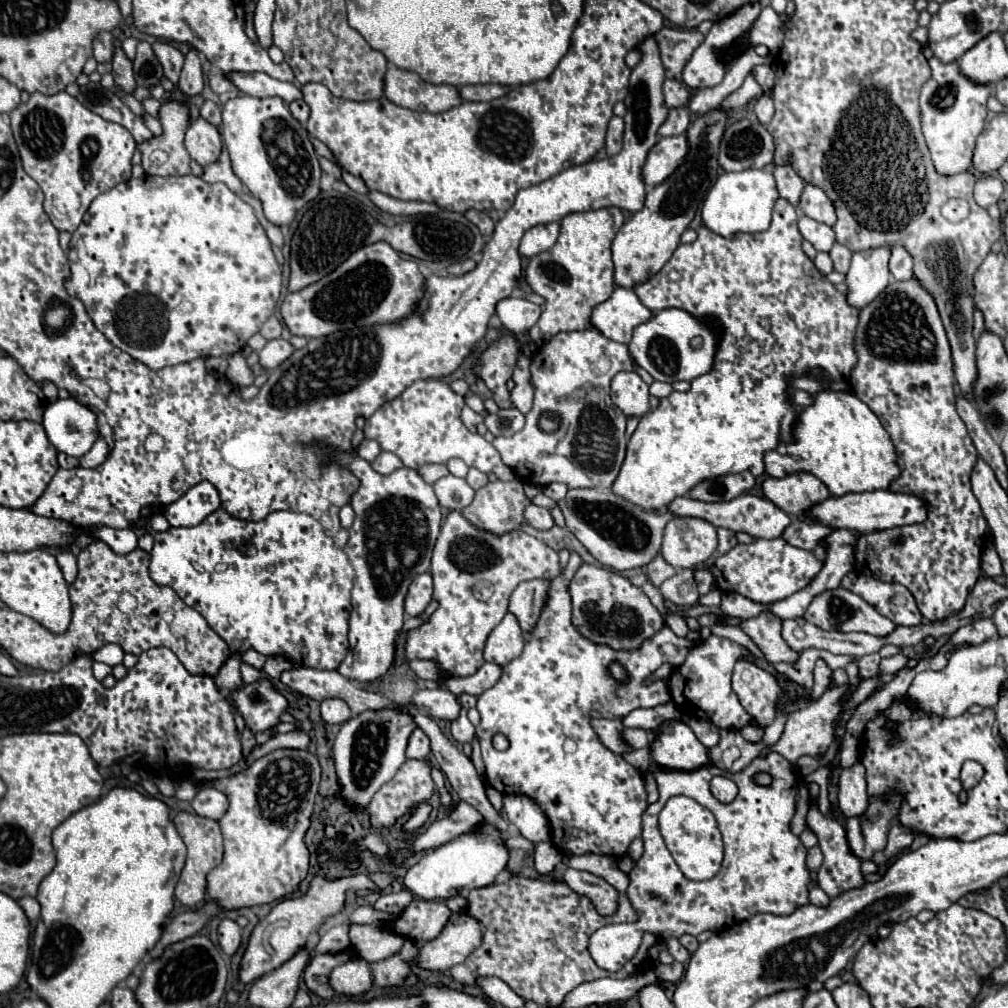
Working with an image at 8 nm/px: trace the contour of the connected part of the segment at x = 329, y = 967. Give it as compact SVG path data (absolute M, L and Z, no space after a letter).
M345 950L339 954L315 954L311 956L307 968L305 968L305 984L311 992L315 992L317 996L325 1001L329 1001L335 995L335 992L329 985L329 974L337 964L351 960L355 954L353 950Z

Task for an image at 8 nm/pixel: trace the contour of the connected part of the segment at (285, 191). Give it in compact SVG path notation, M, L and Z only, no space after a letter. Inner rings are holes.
M241 94L233 100L229 100L223 106L223 140L229 150L233 172L239 176L239 180L249 188L249 192L261 202L265 218L275 226L289 226L297 214L299 208L303 208L309 200L317 198L321 194L319 180L321 180L321 166L319 156L315 154L315 148L311 144L311 138L301 126L287 104L281 98L253 98L247 94Z

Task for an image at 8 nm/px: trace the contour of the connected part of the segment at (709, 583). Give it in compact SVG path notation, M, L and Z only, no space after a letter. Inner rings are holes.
M699 566L699 568L695 568L695 580L697 580L697 584L699 584L699 594L701 596L705 596L709 590L713 590L713 576L711 576L711 572L709 570L705 570L705 566Z

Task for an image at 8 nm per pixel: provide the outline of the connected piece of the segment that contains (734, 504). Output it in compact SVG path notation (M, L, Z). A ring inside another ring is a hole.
M741 494L741 496L737 496L729 502L699 502L699 500L693 500L689 496L679 496L667 506L667 510L675 516L701 518L701 520L713 524L715 528L727 528L731 532L745 532L755 540L759 540L759 538L765 538L765 540L779 538L781 532L785 530L785 526L789 524L789 516L781 508L777 508L767 498L753 496L753 494Z

